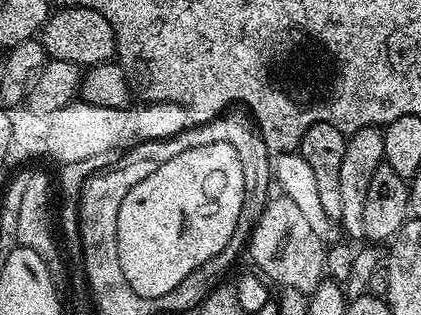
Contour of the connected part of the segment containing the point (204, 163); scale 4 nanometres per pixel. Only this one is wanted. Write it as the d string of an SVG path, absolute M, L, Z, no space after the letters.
M209 143L206 147L192 147L189 151L181 151L181 155L173 155L173 159L159 162L157 171L153 171L153 175L141 179L141 183L132 187L129 195L125 195L125 199L121 202L121 211L117 211L117 255L119 256L117 263L121 267L129 287L133 287L133 291L142 297L169 295L169 291L173 291L177 287L177 283L181 283L193 270L201 267L201 263L217 256L221 247L225 247L225 243L229 243L229 239L237 227L237 219L241 215L244 199L245 171L241 171L241 159L237 159L237 151L233 151L233 147L229 147L229 143Z

